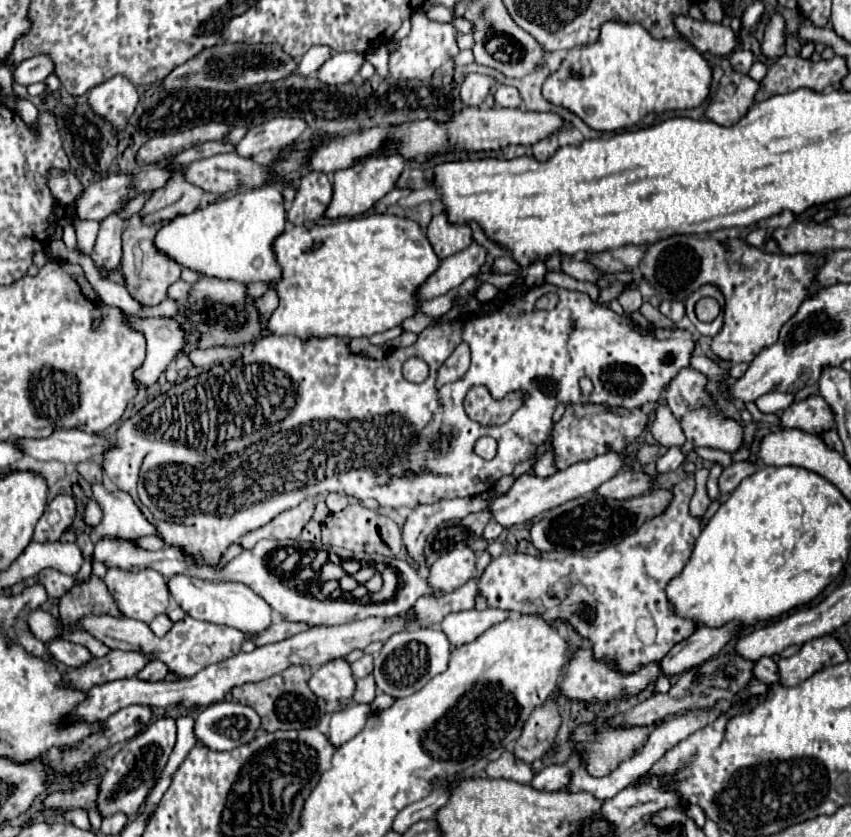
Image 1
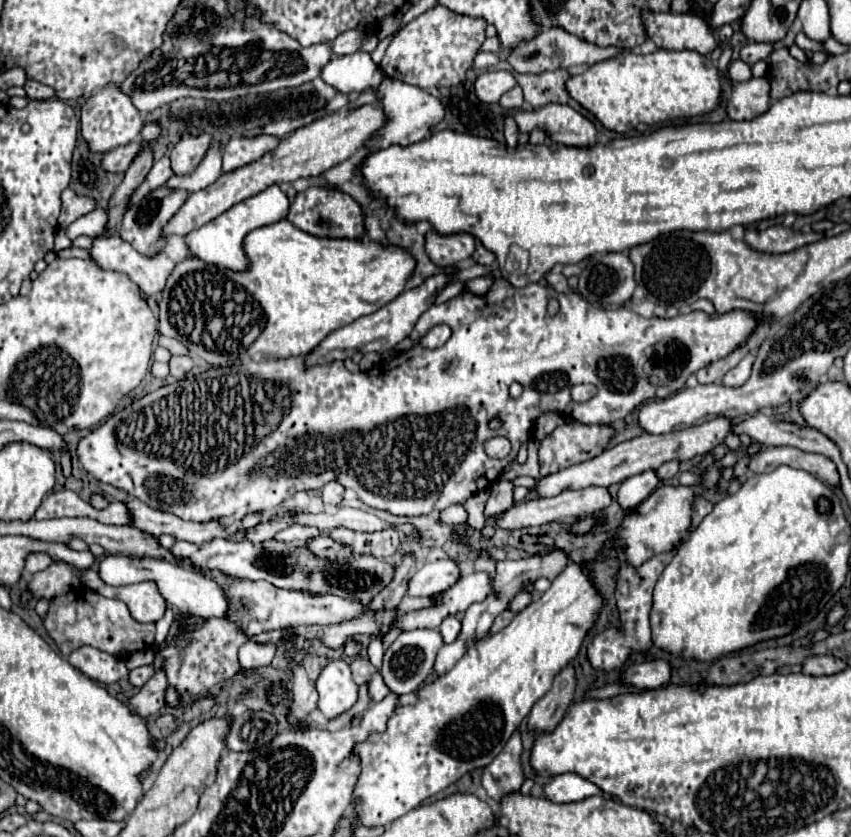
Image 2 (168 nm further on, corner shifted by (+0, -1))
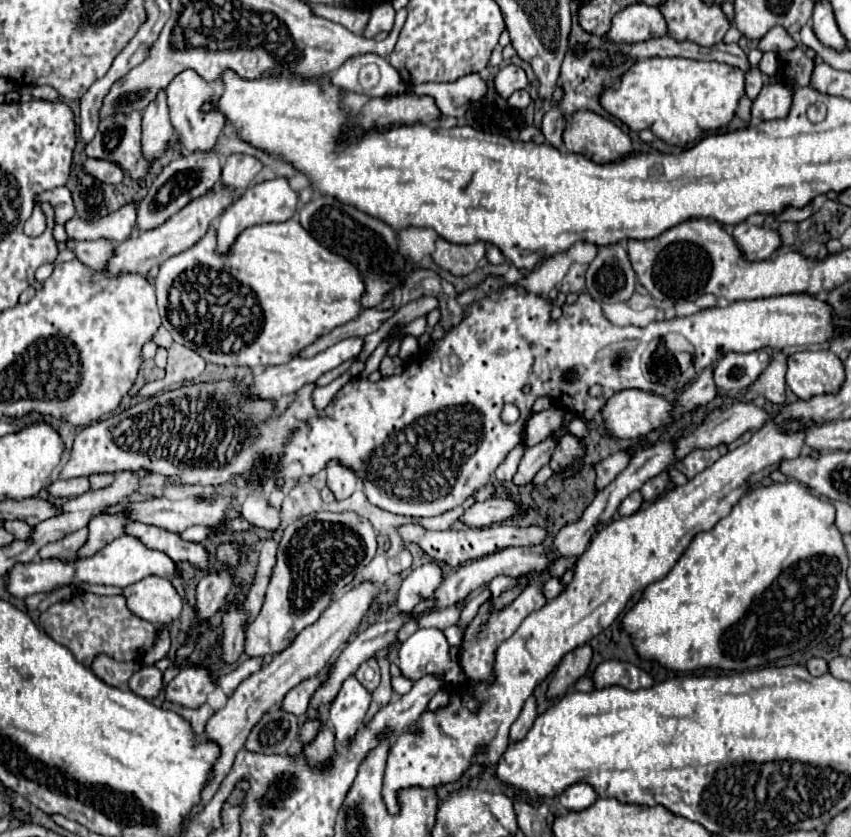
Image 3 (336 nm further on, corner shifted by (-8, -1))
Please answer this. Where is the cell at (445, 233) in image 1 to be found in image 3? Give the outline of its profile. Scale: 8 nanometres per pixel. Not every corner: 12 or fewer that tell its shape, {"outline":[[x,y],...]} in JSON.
{"outline":[[437,239],[433,261],[451,275],[469,275],[485,257],[485,243]]}

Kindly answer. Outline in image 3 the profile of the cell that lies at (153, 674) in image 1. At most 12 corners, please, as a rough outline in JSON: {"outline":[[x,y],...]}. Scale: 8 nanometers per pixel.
{"outline":[[155,665],[141,667],[129,689],[155,699],[163,689],[163,673]]}

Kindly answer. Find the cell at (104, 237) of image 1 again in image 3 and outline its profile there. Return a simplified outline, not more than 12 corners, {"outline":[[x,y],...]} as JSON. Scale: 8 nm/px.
{"outline":[[165,91],[143,111],[143,153],[157,159],[175,135]]}

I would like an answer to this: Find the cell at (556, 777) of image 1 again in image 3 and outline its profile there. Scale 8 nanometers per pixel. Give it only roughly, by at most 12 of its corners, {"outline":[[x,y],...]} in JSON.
{"outline":[[575,783],[559,797],[569,811],[583,811],[597,795],[587,783]]}

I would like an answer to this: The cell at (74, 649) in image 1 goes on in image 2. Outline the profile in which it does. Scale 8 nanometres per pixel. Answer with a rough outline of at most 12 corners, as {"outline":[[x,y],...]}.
{"outline":[[95,647],[73,651],[67,661],[99,683],[129,673],[125,663]]}

